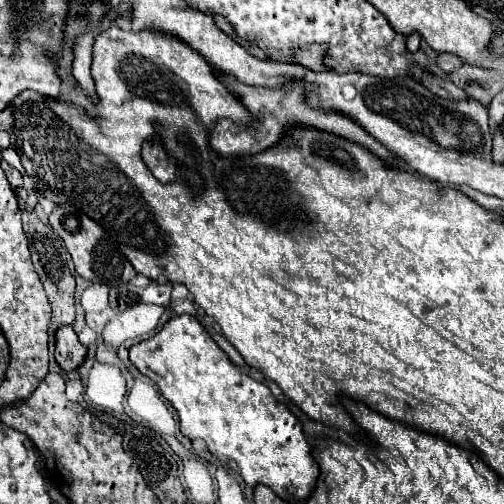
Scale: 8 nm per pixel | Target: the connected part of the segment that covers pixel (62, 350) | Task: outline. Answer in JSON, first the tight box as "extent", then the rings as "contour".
{"extent":[56,327,86,371],"contour":[[[60,327],[56,333],[56,361],[62,371],[74,371],[84,363],[86,347],[78,341],[72,327]]]}

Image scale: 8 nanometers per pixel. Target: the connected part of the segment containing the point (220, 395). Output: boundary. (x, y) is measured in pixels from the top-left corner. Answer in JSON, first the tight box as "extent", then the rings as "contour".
{"extent":[130,315,320,503],"contour":[[[190,315],[172,317],[154,337],[132,345],[130,361],[140,373],[150,377],[160,387],[164,397],[178,411],[182,435],[188,439],[204,439],[212,455],[234,461],[248,485],[266,485],[288,503],[302,503],[310,497],[310,491],[316,489],[320,467],[312,457],[312,447],[304,437],[296,415],[288,407],[280,405],[280,401],[262,381],[244,375],[234,363],[230,363],[230,359],[218,351],[218,345],[208,341],[206,331],[200,327],[200,323],[192,321]]]}

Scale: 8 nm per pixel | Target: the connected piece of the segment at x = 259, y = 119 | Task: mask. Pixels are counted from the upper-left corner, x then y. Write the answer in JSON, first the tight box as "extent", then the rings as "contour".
{"extent":[208,75,400,163],"contour":[[[216,75],[228,91],[234,91],[234,95],[240,99],[240,103],[250,111],[252,119],[256,119],[256,125],[238,125],[230,119],[220,119],[214,123],[212,127],[212,133],[208,137],[208,143],[210,147],[214,147],[214,151],[222,157],[230,157],[230,155],[254,155],[254,153],[260,153],[260,151],[266,151],[270,149],[272,145],[276,145],[282,135],[286,135],[288,129],[292,127],[316,127],[318,131],[326,131],[326,133],[334,133],[336,137],[342,137],[342,139],[350,139],[352,143],[356,145],[362,145],[366,147],[370,153],[374,153],[378,159],[382,159],[384,163],[392,163],[392,161],[398,161],[400,159],[386,147],[382,147],[382,143],[378,143],[370,133],[362,131],[362,127],[350,119],[348,115],[340,113],[340,111],[318,111],[310,105],[306,105],[306,91],[302,87],[302,81],[300,79],[292,79],[292,83],[284,85],[284,87],[252,87],[252,85],[244,85],[240,81],[236,81],[234,77],[230,75]]]}

